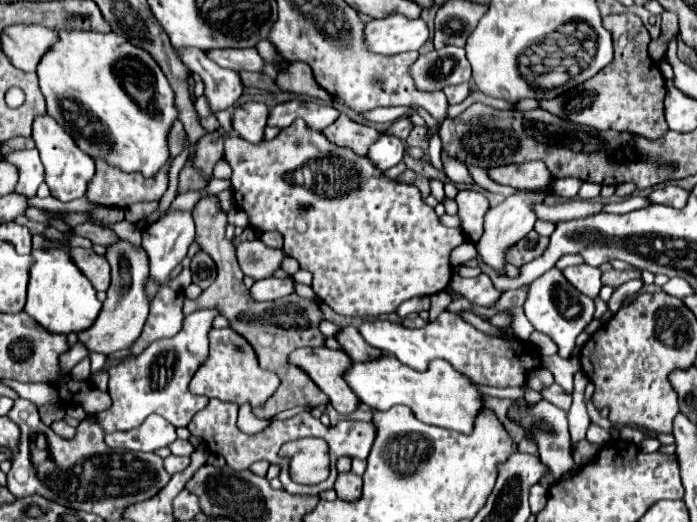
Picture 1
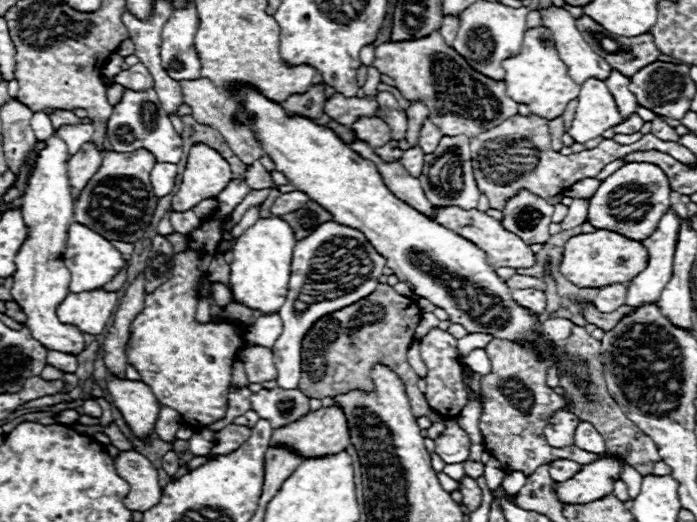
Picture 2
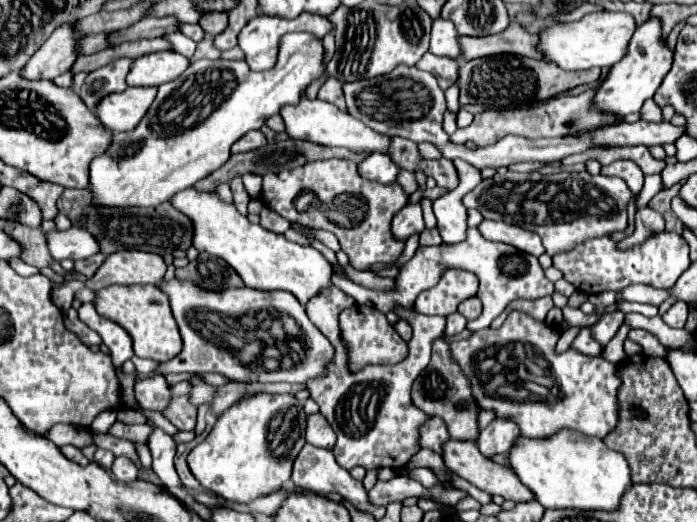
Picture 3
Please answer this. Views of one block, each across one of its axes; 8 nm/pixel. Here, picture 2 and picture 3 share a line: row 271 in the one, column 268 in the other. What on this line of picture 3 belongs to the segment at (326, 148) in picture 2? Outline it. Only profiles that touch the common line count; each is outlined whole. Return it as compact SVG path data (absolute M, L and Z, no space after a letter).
M258 392L232 404L218 416L210 434L188 454L196 480L230 502L252 502L290 480L292 462L306 444L306 414L294 394Z

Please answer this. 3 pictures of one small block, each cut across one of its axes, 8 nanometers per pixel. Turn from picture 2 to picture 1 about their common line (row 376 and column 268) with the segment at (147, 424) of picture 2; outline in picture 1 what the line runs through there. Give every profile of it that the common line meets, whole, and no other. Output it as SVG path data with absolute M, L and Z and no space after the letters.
M246 102L244 106L234 108L234 132L248 140L248 142L262 142L264 140L264 128L268 120L268 106L260 102Z

